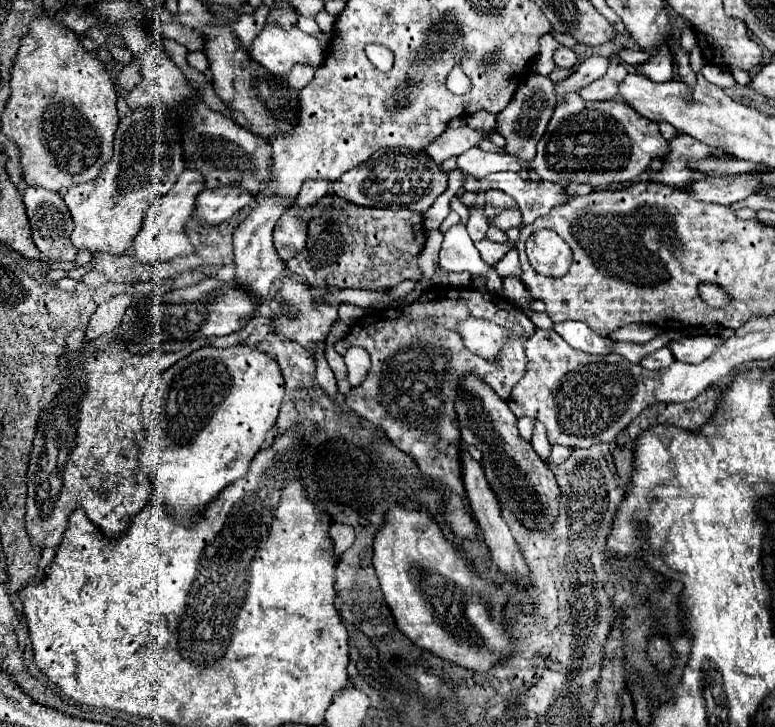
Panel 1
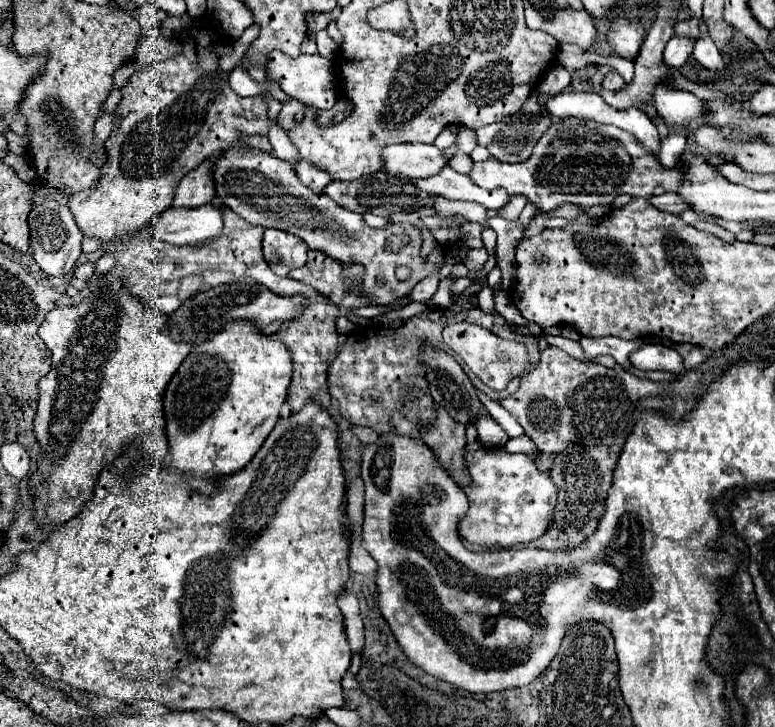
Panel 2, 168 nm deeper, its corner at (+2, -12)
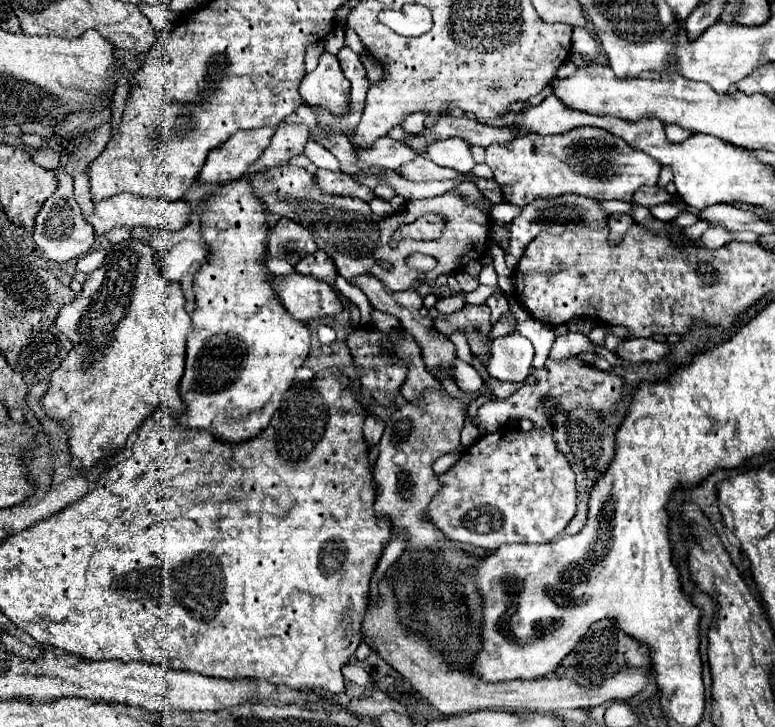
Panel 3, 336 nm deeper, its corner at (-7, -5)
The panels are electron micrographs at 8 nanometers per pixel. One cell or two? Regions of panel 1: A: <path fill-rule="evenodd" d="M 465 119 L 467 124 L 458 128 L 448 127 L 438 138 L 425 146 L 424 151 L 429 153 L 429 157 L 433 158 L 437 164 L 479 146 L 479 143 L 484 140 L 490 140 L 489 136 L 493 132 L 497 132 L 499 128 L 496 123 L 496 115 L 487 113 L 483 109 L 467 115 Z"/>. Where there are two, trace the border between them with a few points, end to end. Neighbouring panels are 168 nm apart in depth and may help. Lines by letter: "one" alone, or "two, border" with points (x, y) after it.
A: two, border (467, 125), (484, 130), (488, 130), (494, 125), (496, 126)

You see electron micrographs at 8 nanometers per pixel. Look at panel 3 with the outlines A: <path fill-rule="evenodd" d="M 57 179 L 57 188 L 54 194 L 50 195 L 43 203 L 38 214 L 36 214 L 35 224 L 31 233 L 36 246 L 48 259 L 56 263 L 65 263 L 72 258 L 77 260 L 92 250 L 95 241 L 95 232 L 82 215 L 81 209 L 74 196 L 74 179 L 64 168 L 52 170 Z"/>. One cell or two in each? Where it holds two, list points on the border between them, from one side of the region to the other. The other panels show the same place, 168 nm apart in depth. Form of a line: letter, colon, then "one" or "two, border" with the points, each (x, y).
A: one

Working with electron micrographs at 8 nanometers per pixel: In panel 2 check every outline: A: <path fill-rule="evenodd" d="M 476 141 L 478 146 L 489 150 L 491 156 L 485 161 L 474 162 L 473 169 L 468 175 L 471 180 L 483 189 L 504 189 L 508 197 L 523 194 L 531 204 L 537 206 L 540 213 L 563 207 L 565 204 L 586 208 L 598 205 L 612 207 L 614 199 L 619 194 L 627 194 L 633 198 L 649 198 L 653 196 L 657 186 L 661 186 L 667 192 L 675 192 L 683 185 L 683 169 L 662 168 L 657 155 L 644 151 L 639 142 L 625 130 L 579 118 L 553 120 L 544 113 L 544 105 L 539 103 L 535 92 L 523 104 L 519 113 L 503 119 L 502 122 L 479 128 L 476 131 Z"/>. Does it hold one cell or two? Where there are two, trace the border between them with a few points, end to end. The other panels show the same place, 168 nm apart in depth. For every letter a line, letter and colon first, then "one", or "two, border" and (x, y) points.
A: two, border (553, 120), (538, 138), (530, 154), (524, 160), (508, 162), (491, 156)

